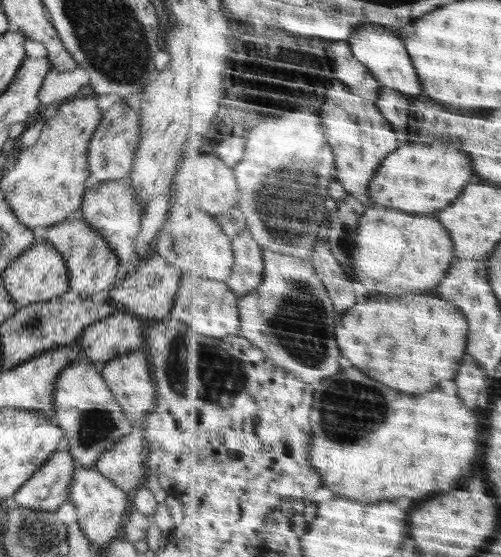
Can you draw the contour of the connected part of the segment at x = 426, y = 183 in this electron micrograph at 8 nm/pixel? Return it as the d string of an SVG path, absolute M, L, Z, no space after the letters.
M402 143L382 165L382 170L373 178L369 197L373 205L400 208L410 213L437 214L438 210L448 208L460 198L464 188L476 178L472 158L468 152L446 146L446 144L408 144Z

